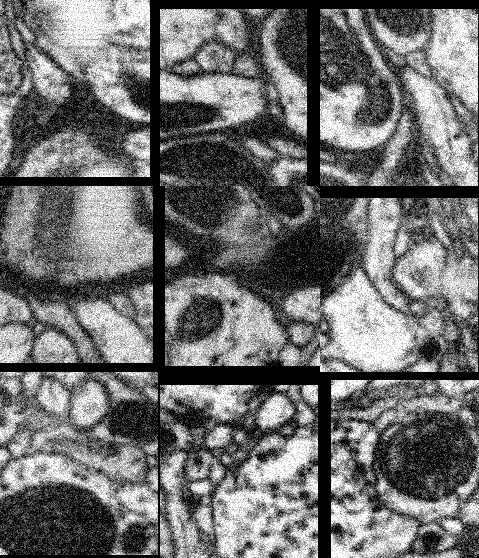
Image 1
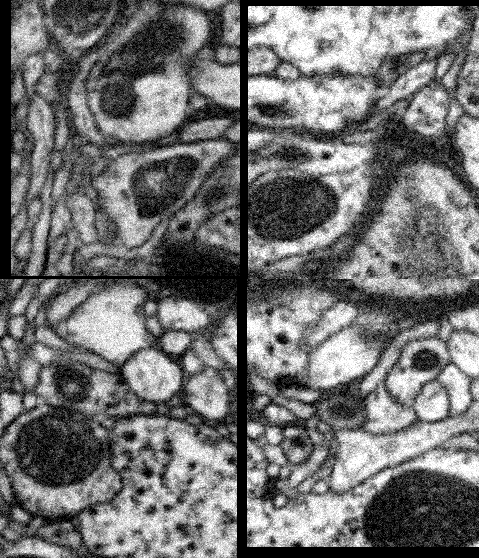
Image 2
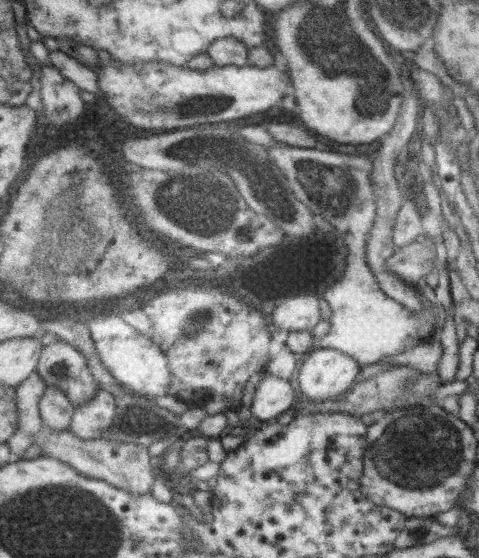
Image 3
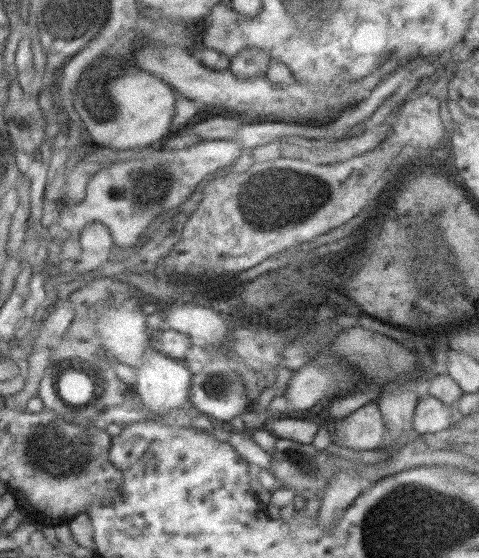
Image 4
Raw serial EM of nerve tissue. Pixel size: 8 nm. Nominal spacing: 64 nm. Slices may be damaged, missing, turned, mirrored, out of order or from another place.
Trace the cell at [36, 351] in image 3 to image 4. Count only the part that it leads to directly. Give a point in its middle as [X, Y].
[469, 375]

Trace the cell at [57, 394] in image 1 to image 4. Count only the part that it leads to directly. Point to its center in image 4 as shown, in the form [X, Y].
[432, 417]

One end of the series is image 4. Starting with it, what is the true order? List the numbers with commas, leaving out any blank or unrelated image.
4, 2, 3, 1

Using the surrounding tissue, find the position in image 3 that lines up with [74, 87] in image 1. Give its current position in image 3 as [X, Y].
[84, 97]

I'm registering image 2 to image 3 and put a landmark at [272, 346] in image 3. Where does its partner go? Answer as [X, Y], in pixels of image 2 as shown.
[203, 345]

